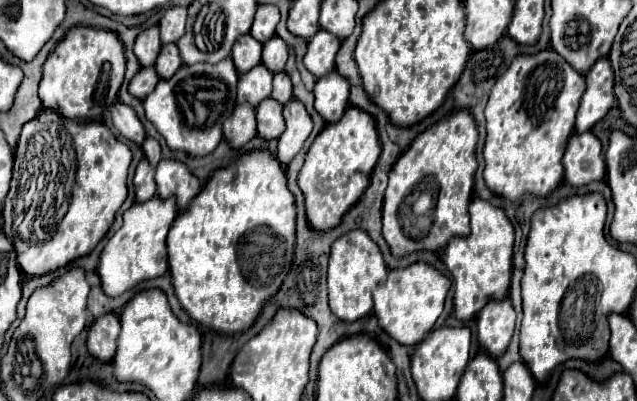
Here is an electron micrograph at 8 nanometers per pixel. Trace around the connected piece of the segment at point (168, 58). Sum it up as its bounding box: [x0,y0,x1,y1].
[155,43,183,79]

